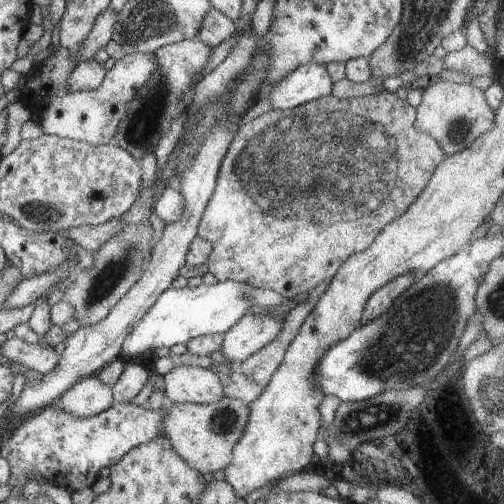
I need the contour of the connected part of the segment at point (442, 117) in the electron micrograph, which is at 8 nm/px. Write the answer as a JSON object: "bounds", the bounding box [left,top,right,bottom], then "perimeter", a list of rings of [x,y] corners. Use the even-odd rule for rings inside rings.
{"bounds":[414,77,495,156],"perimeter":[[[441,77],[424,89],[414,128],[434,137],[447,156],[467,149],[482,133],[492,130],[494,122],[495,112],[481,89],[475,84],[455,83]]]}

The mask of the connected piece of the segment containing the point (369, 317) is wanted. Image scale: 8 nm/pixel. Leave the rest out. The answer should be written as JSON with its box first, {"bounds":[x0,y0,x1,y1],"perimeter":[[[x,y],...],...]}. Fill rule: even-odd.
{"bounds":[359,273,416,326],"perimeter":[[[406,273],[391,280],[377,291],[374,291],[374,294],[371,294],[370,298],[366,301],[363,317],[361,318],[359,326],[364,326],[372,322],[375,318],[382,316],[384,313],[387,314],[394,304],[394,301],[405,290],[408,290],[415,280],[416,278],[414,279],[410,273]]]}

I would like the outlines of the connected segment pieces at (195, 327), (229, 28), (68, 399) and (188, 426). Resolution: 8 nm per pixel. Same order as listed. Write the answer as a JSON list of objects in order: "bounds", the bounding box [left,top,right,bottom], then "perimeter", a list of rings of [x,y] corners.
[{"bounds":[122,279,255,362],"perimeter":[[[226,279],[213,285],[201,284],[197,287],[175,289],[168,287],[159,294],[147,313],[134,325],[122,345],[122,357],[128,362],[140,362],[144,356],[155,352],[156,348],[174,344],[187,344],[190,339],[202,335],[228,332],[244,315],[254,311],[255,304],[247,295],[248,284]]]},{"bounds":[196,9,238,49],"perimeter":[[[212,9],[205,16],[203,25],[198,31],[196,39],[206,43],[212,49],[234,35],[238,30],[237,21],[228,18],[219,10]]]},{"bounds":[58,375,114,418],"perimeter":[[[97,375],[75,382],[58,400],[58,406],[77,417],[86,418],[108,410],[114,402],[111,386]]]},{"bounds":[162,396,250,475],"perimeter":[[[226,396],[207,405],[173,403],[162,417],[163,434],[171,442],[174,452],[201,475],[218,472],[230,464],[232,449],[242,436],[250,414],[248,404]]]}]

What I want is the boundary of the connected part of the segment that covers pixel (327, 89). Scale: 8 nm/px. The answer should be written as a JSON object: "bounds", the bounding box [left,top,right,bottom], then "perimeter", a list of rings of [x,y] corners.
{"bounds":[268,63,333,109],"perimeter":[[[308,63],[277,82],[268,99],[273,109],[293,109],[330,95],[333,83],[325,65]]]}

